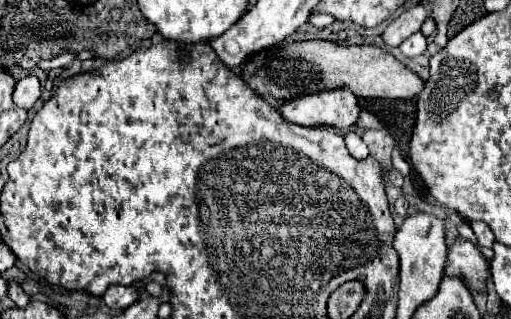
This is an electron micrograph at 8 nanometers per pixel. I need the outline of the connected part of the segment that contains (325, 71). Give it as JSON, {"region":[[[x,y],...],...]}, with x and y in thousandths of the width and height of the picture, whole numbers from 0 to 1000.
{"region":[[[648,129],[546,135],[491,172],[472,204],[476,254],[507,298],[569,310],[656,273],[679,273],[703,310],[808,310],[828,254],[769,172],[730,141],[663,141]]]}

